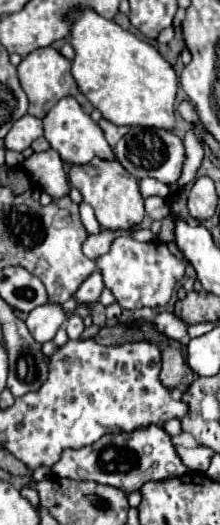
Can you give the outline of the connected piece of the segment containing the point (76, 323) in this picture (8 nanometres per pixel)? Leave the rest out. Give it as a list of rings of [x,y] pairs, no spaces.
[[[70,314],[70,318],[66,320],[66,332],[68,332],[68,338],[70,340],[78,340],[84,332],[84,322],[82,322],[82,316],[78,314]]]

